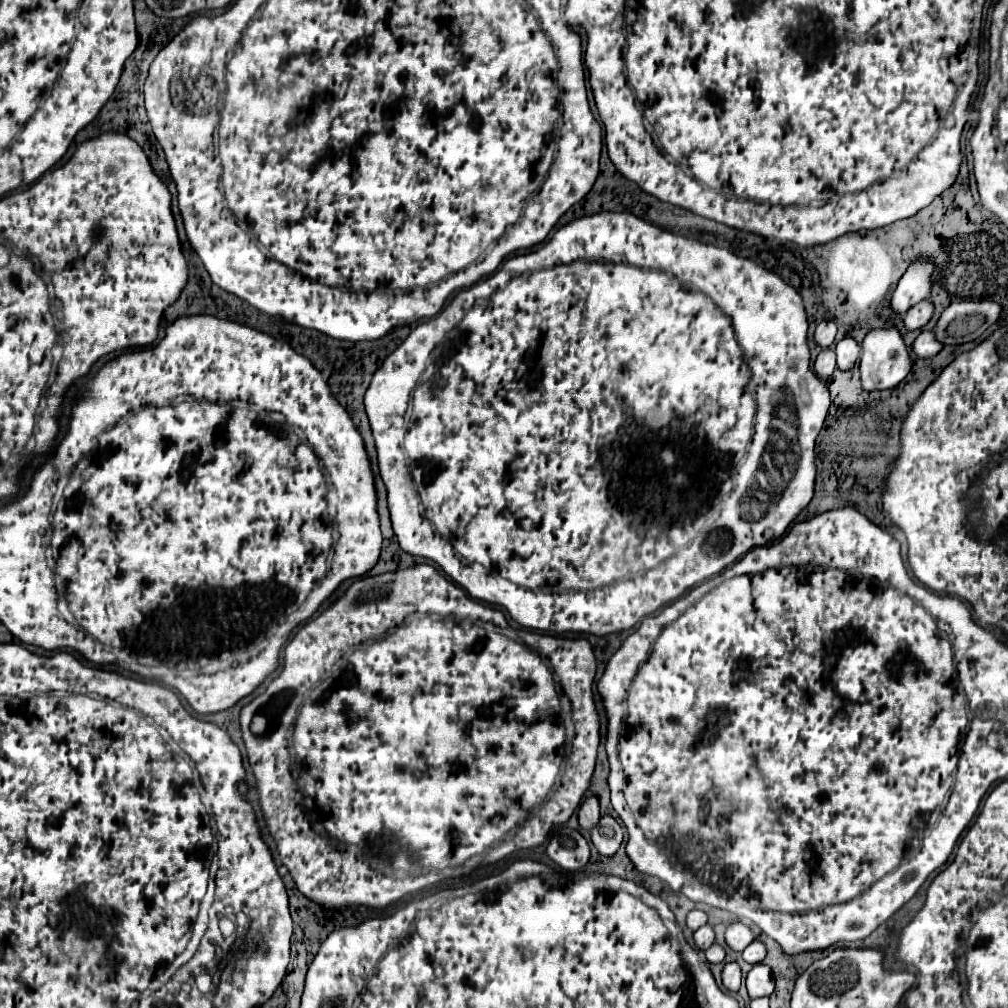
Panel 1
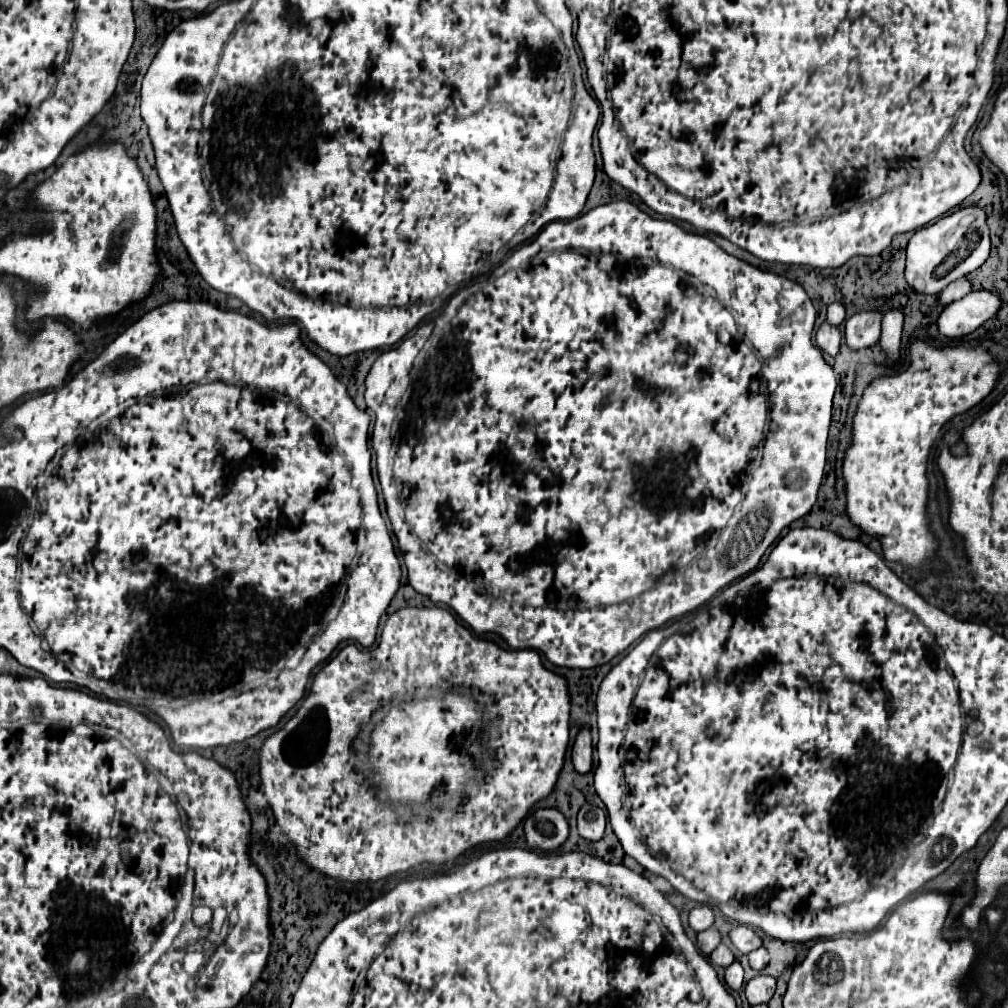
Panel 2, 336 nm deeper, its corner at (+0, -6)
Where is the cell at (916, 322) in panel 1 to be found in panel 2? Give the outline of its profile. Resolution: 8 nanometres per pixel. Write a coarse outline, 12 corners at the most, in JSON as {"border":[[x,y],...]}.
{"border":[[963,277],[941,291],[939,303],[949,305],[971,293]]}

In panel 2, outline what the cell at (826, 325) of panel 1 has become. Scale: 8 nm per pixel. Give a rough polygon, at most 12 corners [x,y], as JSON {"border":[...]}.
{"border":[[831,303],[827,309],[827,321],[841,325],[845,319],[845,307]]}

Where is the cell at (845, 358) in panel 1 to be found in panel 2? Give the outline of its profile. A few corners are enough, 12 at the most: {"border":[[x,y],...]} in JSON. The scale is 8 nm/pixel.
{"border":[[863,311],[847,319],[845,341],[865,349],[879,341],[879,311]]}

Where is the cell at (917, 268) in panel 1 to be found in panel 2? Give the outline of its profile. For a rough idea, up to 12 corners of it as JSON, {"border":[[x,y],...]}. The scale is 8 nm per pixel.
{"border":[[961,207],[913,233],[905,279],[925,295],[979,269],[987,213]]}

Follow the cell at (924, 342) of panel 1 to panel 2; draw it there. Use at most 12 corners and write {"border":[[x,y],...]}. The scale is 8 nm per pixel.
{"border":[[971,291],[943,309],[939,331],[969,335],[995,317],[1001,297]]}

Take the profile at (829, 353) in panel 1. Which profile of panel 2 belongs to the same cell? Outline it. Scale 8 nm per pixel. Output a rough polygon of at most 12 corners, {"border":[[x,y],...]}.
{"border":[[821,323],[815,341],[817,347],[831,357],[839,353],[839,327]]}

